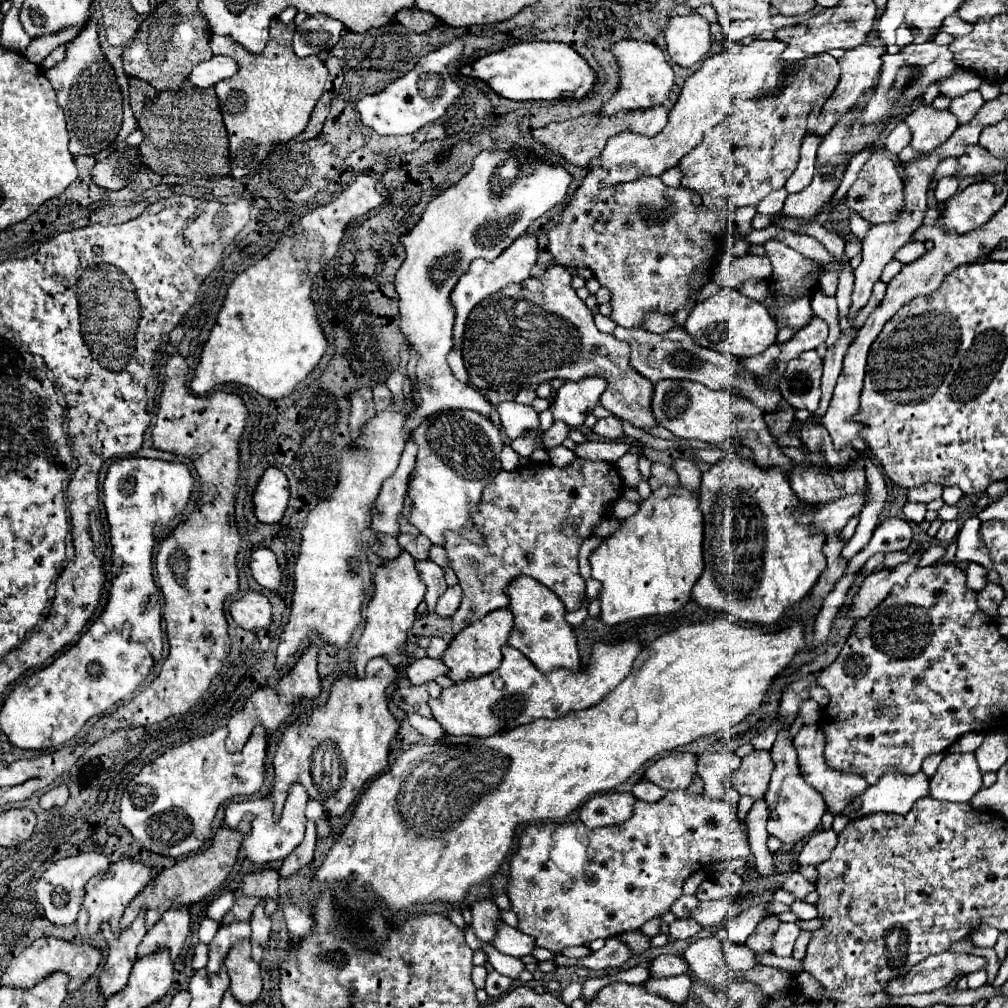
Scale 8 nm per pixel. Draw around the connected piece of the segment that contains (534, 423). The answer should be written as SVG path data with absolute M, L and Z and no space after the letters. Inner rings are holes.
M502 402L498 404L498 414L508 440L516 440L526 432L540 432L538 412L532 406L524 406L518 402Z

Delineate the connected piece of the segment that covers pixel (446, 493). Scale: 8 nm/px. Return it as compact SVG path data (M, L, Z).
M444 410L428 416L410 438L418 444L418 454L408 486L408 498L412 500L408 522L438 546L444 544L442 532L446 530L482 542L482 536L472 528L470 512L476 510L488 478L500 472L500 450L504 446L500 428L472 410Z

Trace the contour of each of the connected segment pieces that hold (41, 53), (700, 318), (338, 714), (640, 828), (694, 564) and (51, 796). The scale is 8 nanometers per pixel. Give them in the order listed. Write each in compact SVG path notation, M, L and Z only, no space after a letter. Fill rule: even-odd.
M72 26L72 28L64 28L64 30L58 30L58 32L34 38L28 44L28 48L24 50L24 56L28 60L32 60L34 64L40 64L44 60L44 56L48 56L56 46L68 44L68 40L72 40L80 30L82 30L82 26Z
M722 288L718 294L696 304L684 328L698 346L712 348L716 352L724 352L734 358L762 354L768 346L776 342L776 334L778 334L778 324L762 302L742 296L738 290L730 290L730 288Z
M372 658L366 666L366 676L350 676L342 674L330 688L330 696L322 706L316 708L304 708L304 712L298 714L298 718L284 728L280 736L280 744L274 756L274 818L280 818L288 790L294 782L304 784L310 798L320 800L324 810L332 816L342 816L348 806L356 800L356 796L362 792L362 786L376 774L380 774L388 766L388 752L390 742L398 732L398 722L388 710L386 702L386 688L396 680L398 672L394 666L388 664L386 658Z
M672 790L666 794L666 798L648 804L642 800L636 800L636 808L630 820L626 820L624 824L612 826L612 828L586 828L580 820L578 822L548 822L548 824L530 824L522 830L520 838L518 838L518 850L516 854L510 858L510 884L506 888L506 894L510 898L510 910L518 916L518 930L522 930L524 934L534 938L534 944L538 948L546 948L554 954L562 952L568 946L586 946L588 942L596 940L596 938L612 938L630 930L638 930L642 928L644 922L648 922L654 916L662 916L664 912L670 910L670 906L682 896L682 884L688 876L692 876L698 868L706 866L706 864L714 864L720 860L734 860L734 858L748 858L750 854L750 846L746 842L744 830L740 828L740 820L736 816L736 812L724 802L724 800L706 800L704 796L692 798L688 796L684 790Z
M660 486L652 490L650 498L638 502L638 512L620 520L620 526L614 534L602 538L600 546L590 554L592 578L602 582L600 590L600 618L614 626L642 616L654 614L672 614L680 610L692 594L692 586L702 574L702 512L698 508L698 496L688 492L684 486Z
M62 784L62 786L56 786L52 790L48 790L46 794L40 796L40 806L44 810L50 810L50 808L62 808L68 800L68 788Z

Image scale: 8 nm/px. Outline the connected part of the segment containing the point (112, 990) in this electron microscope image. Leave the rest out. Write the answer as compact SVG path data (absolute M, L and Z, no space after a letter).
M144 908L140 910L140 914L132 922L132 926L124 928L120 936L114 936L106 922L102 922L100 930L108 942L108 958L106 958L104 970L100 974L100 992L104 992L104 996L108 998L126 986L134 960L138 958L136 948L146 934Z

